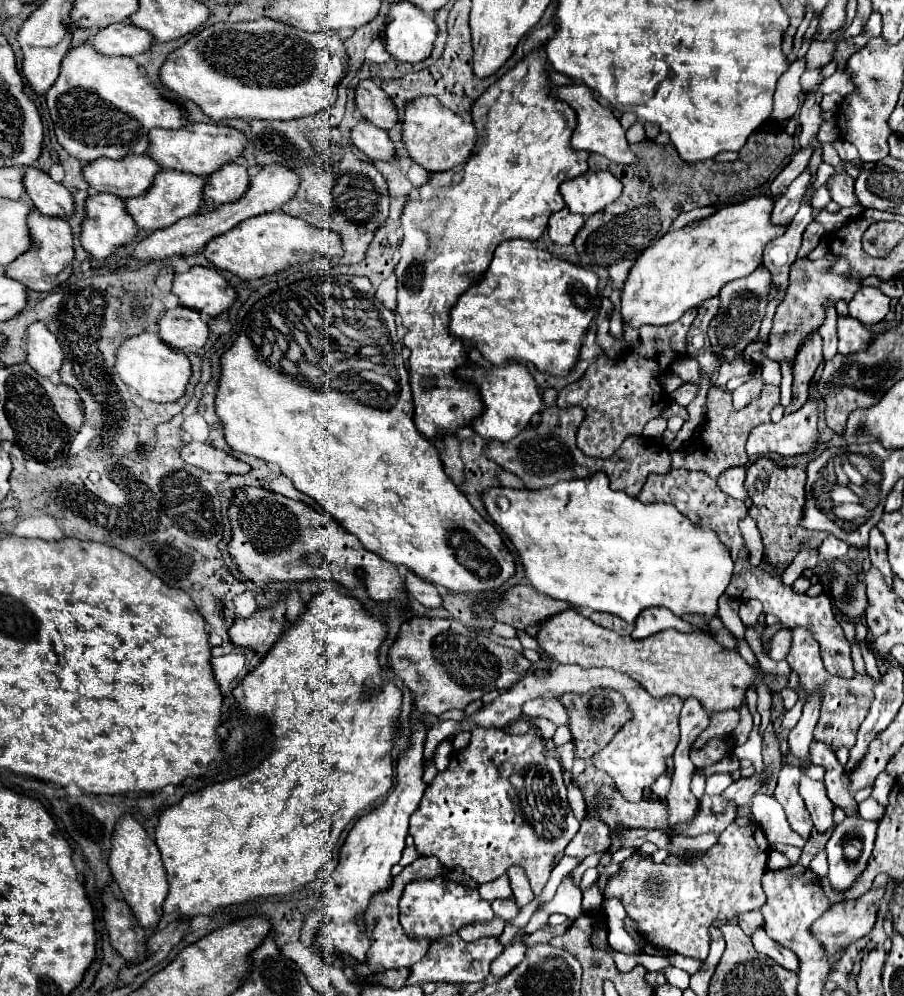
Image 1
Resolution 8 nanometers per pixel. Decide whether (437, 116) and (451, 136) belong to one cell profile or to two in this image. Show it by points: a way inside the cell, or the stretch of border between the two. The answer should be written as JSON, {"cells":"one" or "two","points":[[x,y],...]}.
{"cells":"one","points":[[435,131]]}

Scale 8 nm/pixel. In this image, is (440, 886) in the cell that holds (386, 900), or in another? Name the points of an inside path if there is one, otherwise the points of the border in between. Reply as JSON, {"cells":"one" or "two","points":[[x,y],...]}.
{"cells":"two","points":[[430,942],[428,939],[413,939],[405,933],[400,922],[399,901],[405,887],[411,881],[432,879],[442,874]]}

